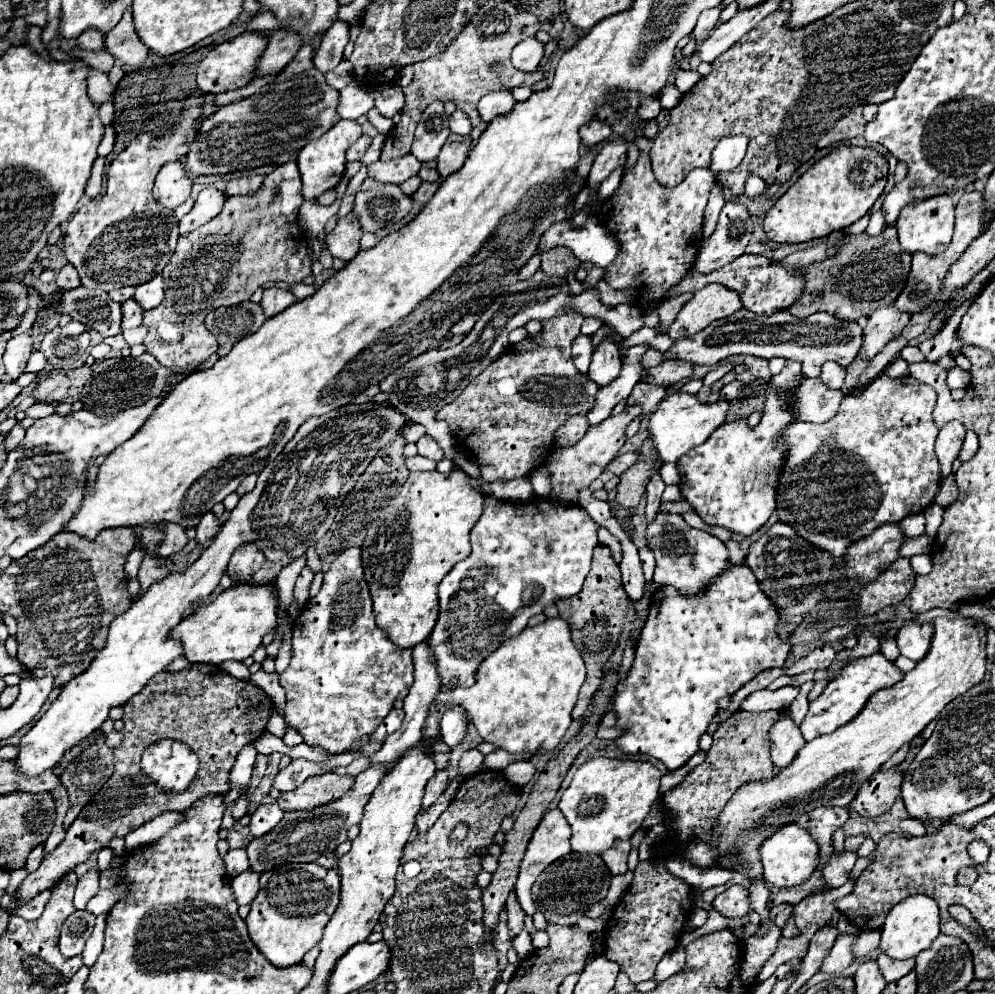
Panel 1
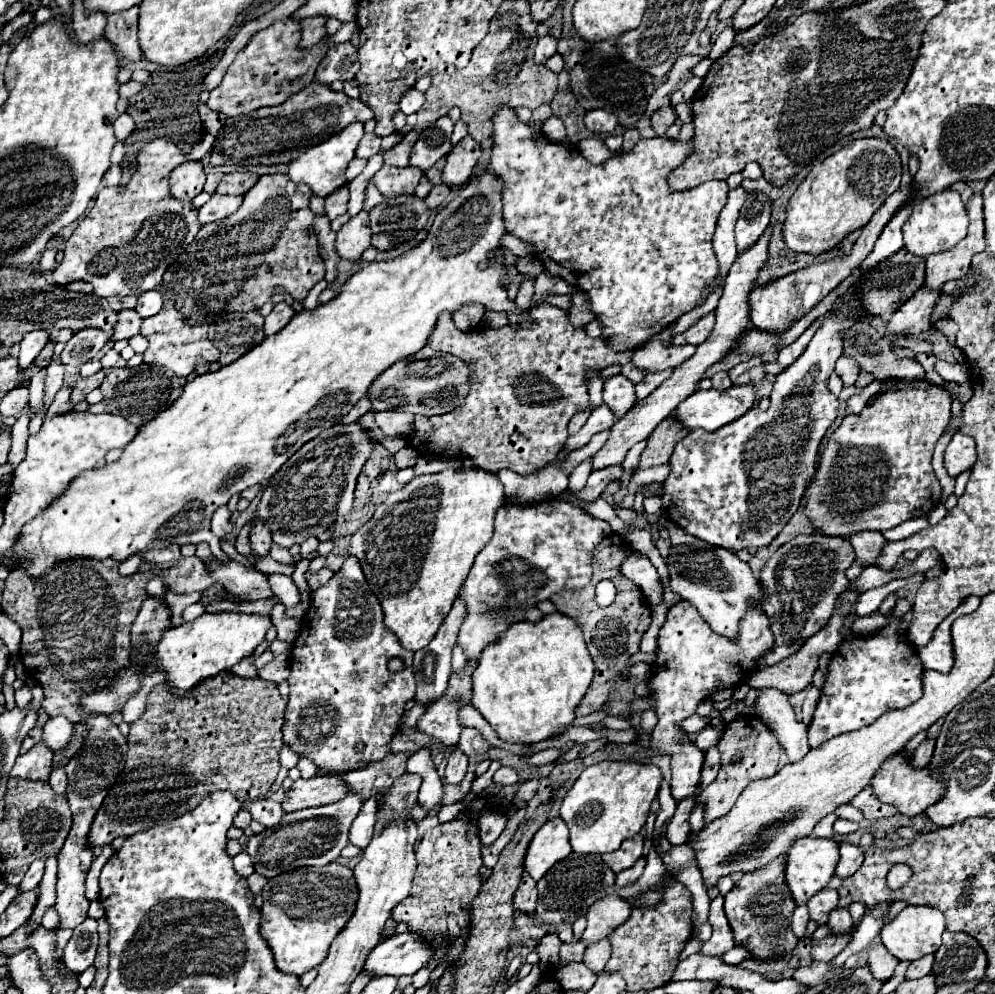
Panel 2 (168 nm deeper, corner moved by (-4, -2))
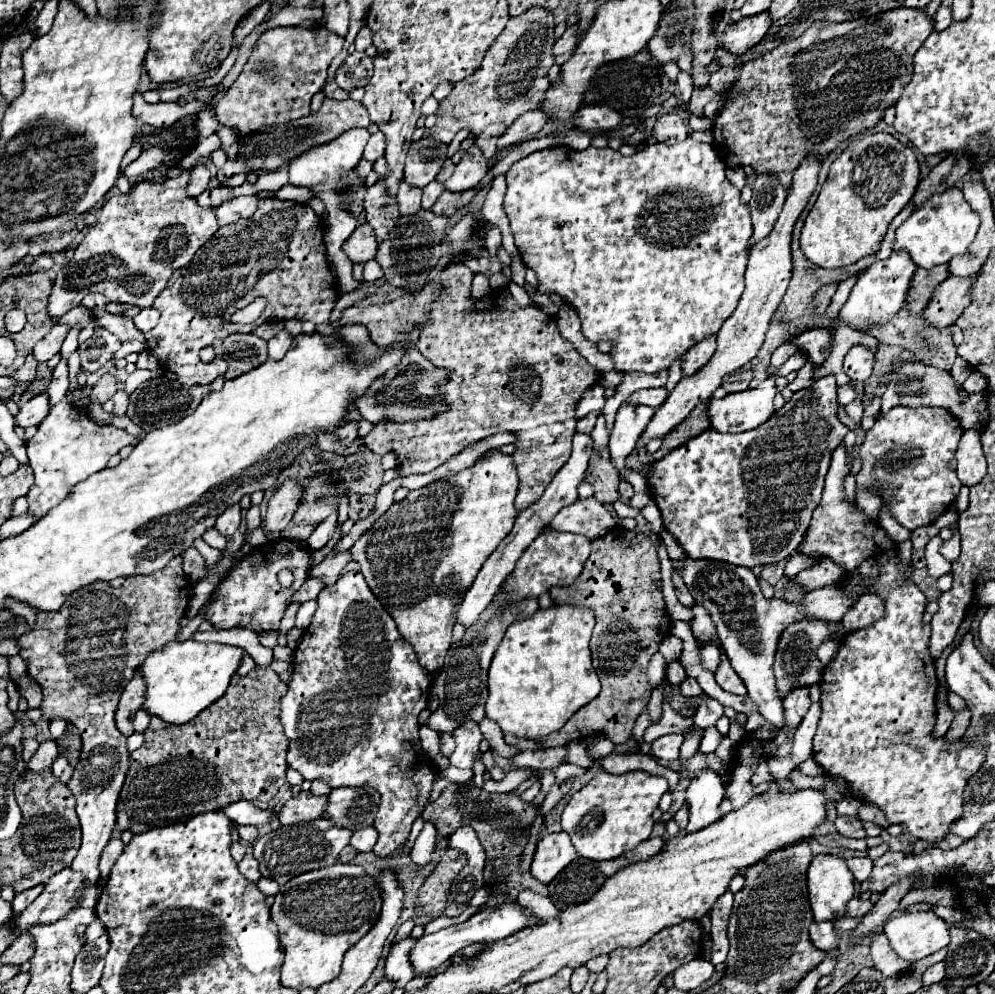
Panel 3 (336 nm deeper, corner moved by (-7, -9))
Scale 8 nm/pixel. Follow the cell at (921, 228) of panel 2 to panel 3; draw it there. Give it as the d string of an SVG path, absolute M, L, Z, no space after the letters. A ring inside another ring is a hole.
M951 187L945 193L933 195L927 203L915 209L907 221L903 221L897 227L895 249L909 251L915 265L929 269L933 265L947 263L955 255L965 253L971 241L975 239L977 229L979 229L979 217L971 211L967 201L963 199L963 191L959 187Z

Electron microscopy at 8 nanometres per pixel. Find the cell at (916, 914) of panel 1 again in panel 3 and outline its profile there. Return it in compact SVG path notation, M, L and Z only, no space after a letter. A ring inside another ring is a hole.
M933 911L897 913L883 925L883 931L891 949L909 963L949 945L949 927Z

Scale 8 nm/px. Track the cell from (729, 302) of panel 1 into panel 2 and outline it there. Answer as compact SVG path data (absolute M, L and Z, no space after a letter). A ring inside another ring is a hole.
M708 314L708 316L700 318L692 328L688 328L684 334L676 336L676 338L674 338L674 344L676 344L676 346L684 346L684 344L698 346L698 344L702 344L702 342L710 336L712 326L714 326L714 314Z

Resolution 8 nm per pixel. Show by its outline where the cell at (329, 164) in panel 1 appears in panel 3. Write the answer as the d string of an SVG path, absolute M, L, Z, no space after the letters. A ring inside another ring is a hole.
M351 129L343 135L339 135L335 141L329 141L327 145L321 145L319 149L309 149L307 153L301 153L297 159L293 159L289 163L289 181L291 185L297 187L317 187L317 185L329 185L333 189L337 189L339 181L343 177L347 177L353 167L361 161L363 149L369 141L369 131L367 129Z

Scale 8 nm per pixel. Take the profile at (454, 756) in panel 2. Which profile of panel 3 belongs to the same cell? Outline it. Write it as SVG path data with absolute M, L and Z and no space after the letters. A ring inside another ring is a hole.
M463 725L463 729L457 729L453 733L453 739L457 743L457 749L449 757L449 763L457 765L459 769L471 769L479 751L479 743L483 739L479 725Z

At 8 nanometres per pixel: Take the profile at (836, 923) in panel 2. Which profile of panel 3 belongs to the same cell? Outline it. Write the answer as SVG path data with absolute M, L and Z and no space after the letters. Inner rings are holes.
M853 897L853 899L847 903L847 917L855 917L855 919L859 919L859 917L865 915L871 907L873 907L871 901L867 901L867 899L859 899L859 897Z

